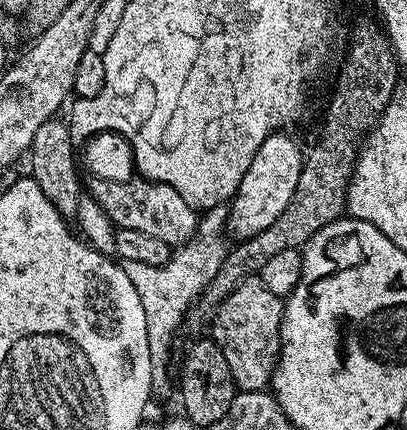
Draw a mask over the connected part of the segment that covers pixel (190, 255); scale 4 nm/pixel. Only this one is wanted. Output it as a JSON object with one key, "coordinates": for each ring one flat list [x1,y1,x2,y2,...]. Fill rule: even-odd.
{"coordinates":[[217,204,205,209,198,219,197,230,186,244,179,245,172,253,168,262,162,266,152,266,144,262,127,260,123,263,125,273,136,287,140,302,145,310,145,325,148,335,148,350,152,365,151,393,164,396,170,390,168,378,168,362,170,346,176,330,179,328,184,314,189,313,193,304,205,292,212,278,219,273,222,261,226,259,228,243,221,237,225,233,229,221,229,207]]}

